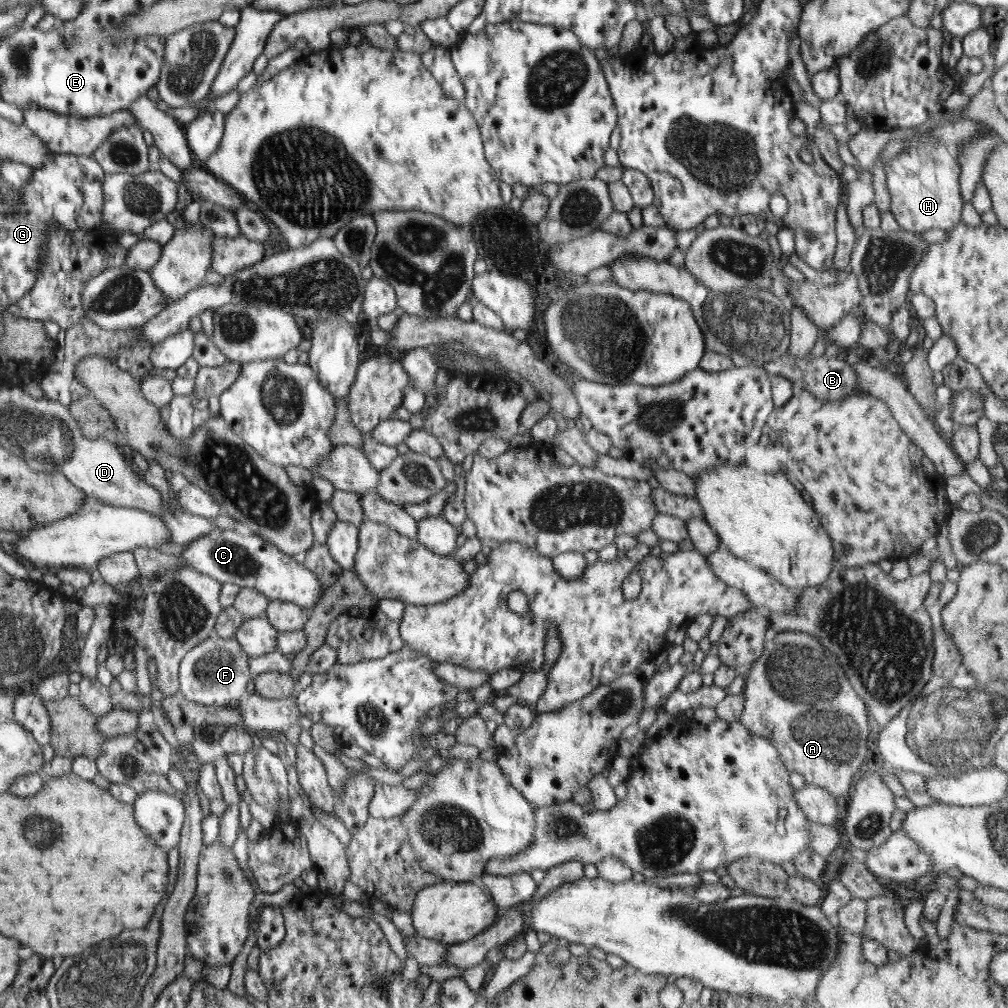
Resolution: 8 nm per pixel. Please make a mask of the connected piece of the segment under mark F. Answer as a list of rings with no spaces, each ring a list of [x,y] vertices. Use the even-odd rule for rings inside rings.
[[[218,634],[197,644],[188,651],[179,664],[179,690],[192,703],[200,702],[207,707],[232,704],[246,693],[246,684],[251,678],[251,658],[235,637],[225,639]]]

